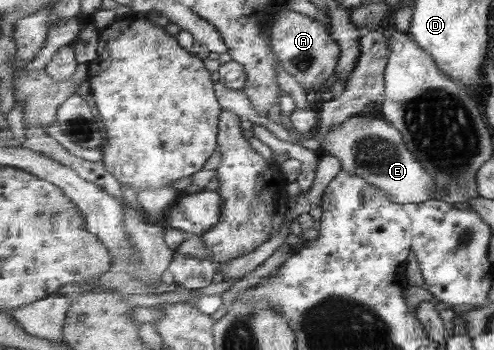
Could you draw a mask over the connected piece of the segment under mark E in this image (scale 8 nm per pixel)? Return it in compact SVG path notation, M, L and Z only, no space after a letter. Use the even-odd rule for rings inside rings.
M360 115L353 116L345 124L339 124L337 128L329 130L327 134L323 134L323 130L318 128L311 136L321 141L320 154L335 156L341 161L341 170L361 175L361 178L368 180L373 186L384 190L395 202L402 205L409 203L421 204L429 199L437 199L439 190L437 190L435 178L421 166L421 162L408 150L401 132L382 115L369 116L369 118L363 118Z

